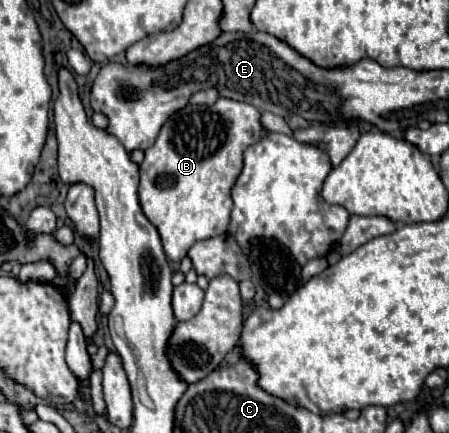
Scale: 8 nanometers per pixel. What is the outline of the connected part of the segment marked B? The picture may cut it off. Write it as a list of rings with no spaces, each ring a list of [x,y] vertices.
[[[219,97],[213,105],[185,105],[165,121],[155,145],[145,149],[139,201],[145,217],[159,231],[165,255],[171,261],[181,261],[195,241],[211,239],[213,235],[223,235],[227,231],[229,213],[233,209],[231,189],[243,167],[243,151],[249,145],[259,143],[265,135],[267,129],[261,123],[261,113],[253,105],[225,97]]]

